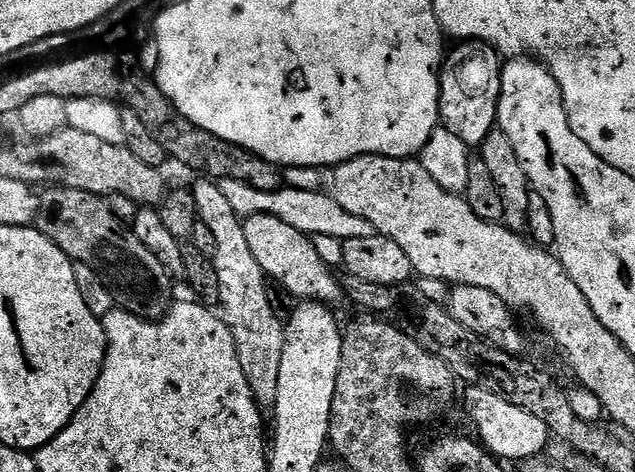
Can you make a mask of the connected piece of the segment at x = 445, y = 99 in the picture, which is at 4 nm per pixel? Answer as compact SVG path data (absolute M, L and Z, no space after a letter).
M461 42L444 57L441 66L440 123L470 146L480 146L498 127L502 57L490 44Z

